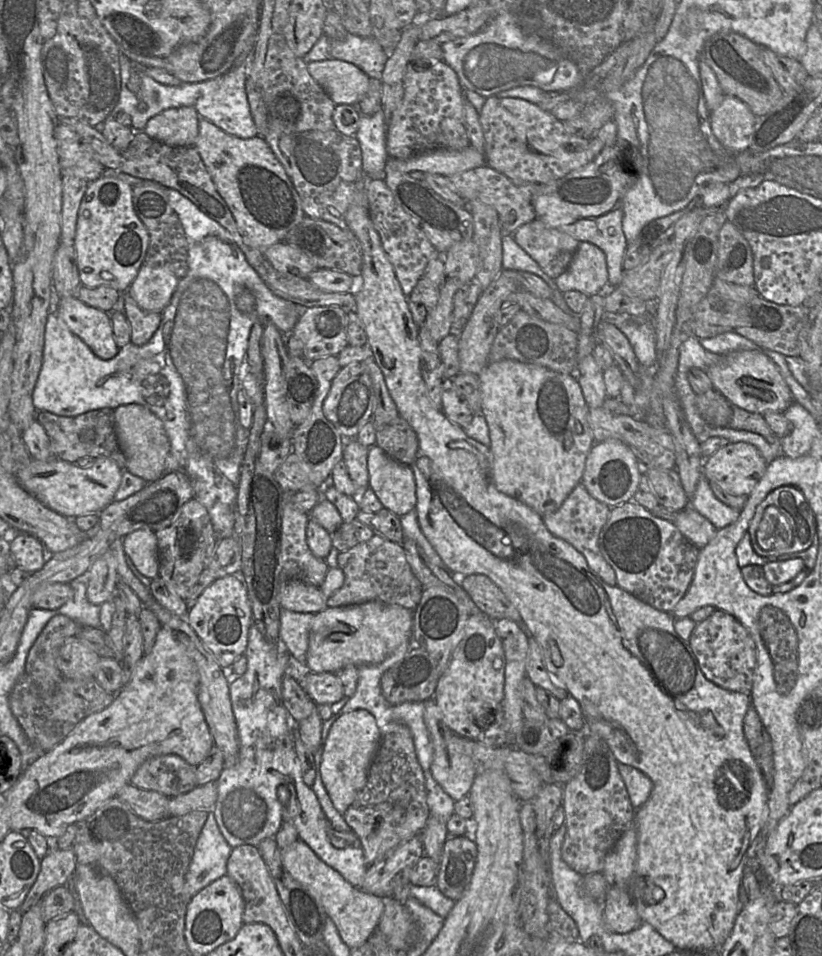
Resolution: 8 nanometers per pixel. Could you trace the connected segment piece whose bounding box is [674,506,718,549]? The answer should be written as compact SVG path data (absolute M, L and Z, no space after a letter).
M690 506L679 512L674 524L680 533L699 549L705 547L718 530L706 517Z

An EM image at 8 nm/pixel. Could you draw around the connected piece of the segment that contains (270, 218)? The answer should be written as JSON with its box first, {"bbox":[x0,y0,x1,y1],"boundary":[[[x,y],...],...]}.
{"bbox":[194,118,304,251],"boundary":[[[199,118],[199,132],[194,146],[198,151],[218,194],[227,204],[237,225],[243,243],[248,247],[265,251],[285,240],[287,234],[304,218],[301,199],[283,165],[266,141],[260,136],[242,139],[230,135],[212,122]]]}

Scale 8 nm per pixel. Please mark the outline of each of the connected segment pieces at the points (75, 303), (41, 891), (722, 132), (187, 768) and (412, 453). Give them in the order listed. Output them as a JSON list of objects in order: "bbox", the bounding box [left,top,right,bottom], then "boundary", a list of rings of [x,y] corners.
[{"bbox":[55,296,119,360],"boundary":[[[67,296],[59,298],[55,313],[97,357],[109,360],[119,352],[109,312],[90,307],[75,296]]]},{"bbox":[18,848,78,914],"boundary":[[[69,848],[65,850],[50,850],[41,859],[39,874],[31,886],[24,902],[18,910],[21,914],[26,912],[32,905],[40,903],[42,898],[52,889],[58,886],[66,886],[73,878],[78,863],[74,851]]]},{"bbox":[710,95,756,149],"boundary":[[[724,95],[720,105],[711,112],[710,125],[715,138],[727,149],[748,149],[756,116],[740,99]]]},{"bbox":[130,754,197,798],"boundary":[[[175,754],[154,756],[138,767],[130,782],[140,789],[171,798],[197,786],[196,766]]]},{"bbox":[375,417,418,465],"boundary":[[[401,417],[400,419],[395,424],[377,429],[375,445],[397,462],[411,465],[416,459],[418,438],[412,427]]]}]

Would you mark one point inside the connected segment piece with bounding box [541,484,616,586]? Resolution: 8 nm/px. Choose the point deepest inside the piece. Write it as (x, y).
(578, 521)

